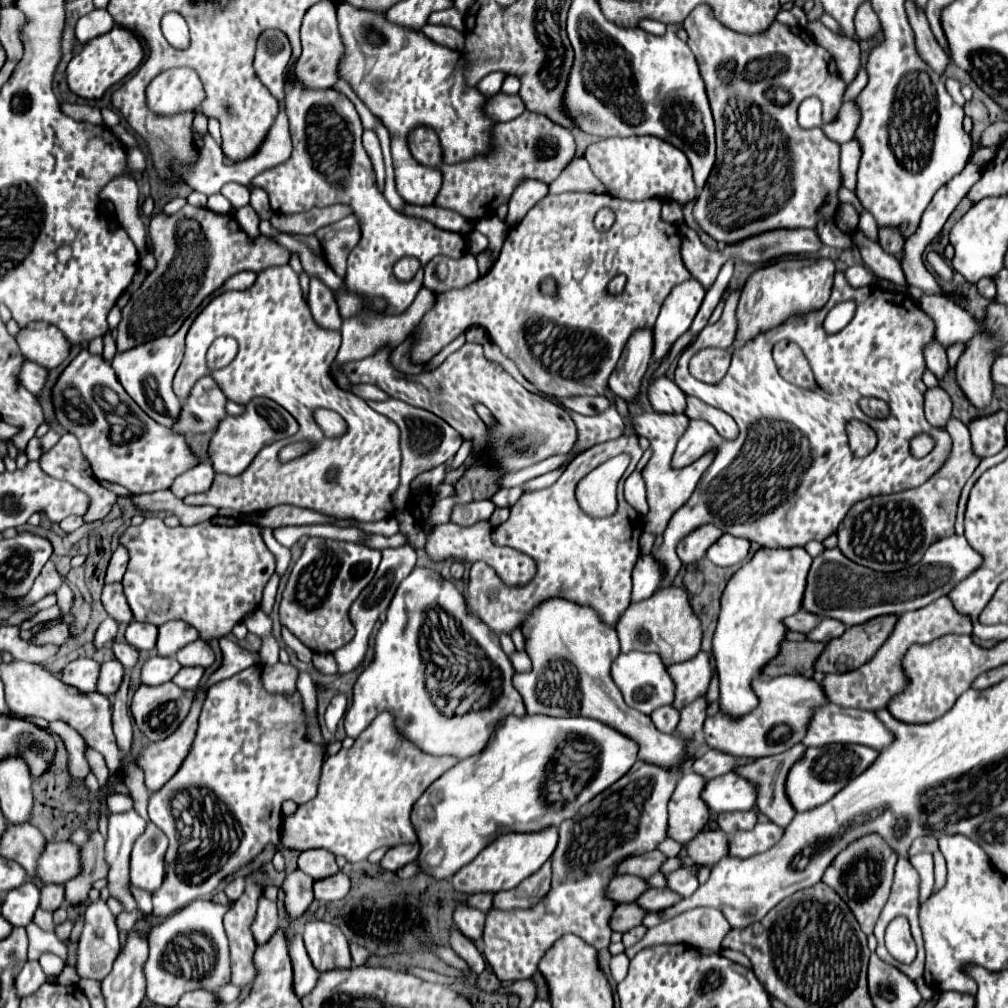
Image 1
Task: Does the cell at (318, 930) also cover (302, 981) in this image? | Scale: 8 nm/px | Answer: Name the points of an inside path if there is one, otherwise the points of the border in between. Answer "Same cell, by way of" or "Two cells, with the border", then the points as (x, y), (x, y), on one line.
Two cells, with the border (301, 931), (307, 953), (309, 954), (309, 957), (311, 958), (312, 964), (315, 966), (315, 969), (317, 969), (317, 971), (320, 974)

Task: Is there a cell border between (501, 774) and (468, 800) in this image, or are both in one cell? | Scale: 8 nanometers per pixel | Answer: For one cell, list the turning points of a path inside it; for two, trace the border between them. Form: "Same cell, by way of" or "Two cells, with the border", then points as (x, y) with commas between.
Same cell, by way of (479, 779)

